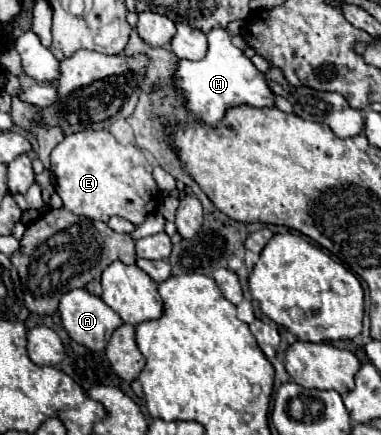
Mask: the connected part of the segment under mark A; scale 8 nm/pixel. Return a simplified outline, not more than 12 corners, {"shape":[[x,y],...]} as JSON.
{"shape":[[82,288],[58,310],[68,336],[102,352],[122,326],[110,306]]}

